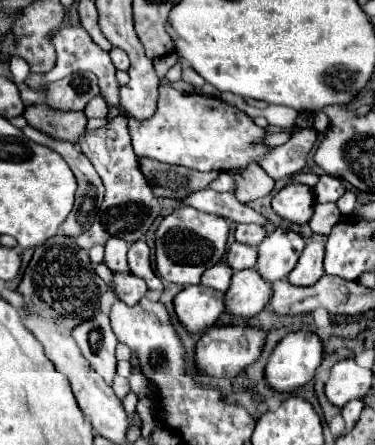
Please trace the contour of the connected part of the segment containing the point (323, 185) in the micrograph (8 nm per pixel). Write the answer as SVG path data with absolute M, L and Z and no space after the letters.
M324 174L324 176L320 176L314 192L316 192L318 202L338 202L338 198L346 192L346 188L340 178Z

